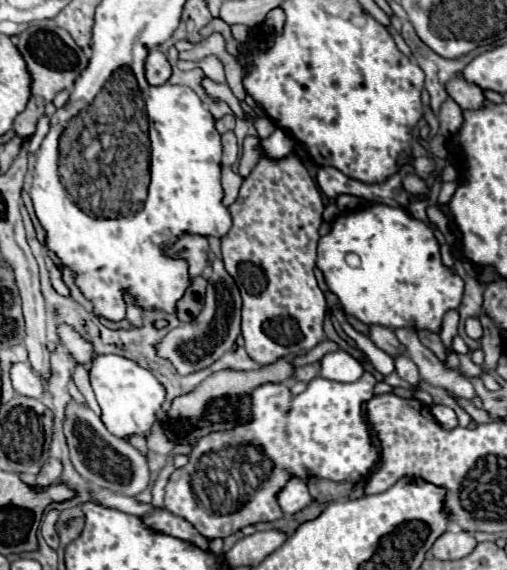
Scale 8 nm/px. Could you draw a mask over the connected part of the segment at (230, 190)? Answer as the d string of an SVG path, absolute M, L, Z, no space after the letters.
M223 168L223 178L221 178L221 184L223 184L223 206L229 206L233 204L233 200L237 200L237 190L241 186L241 176L237 172L233 172L231 168Z

